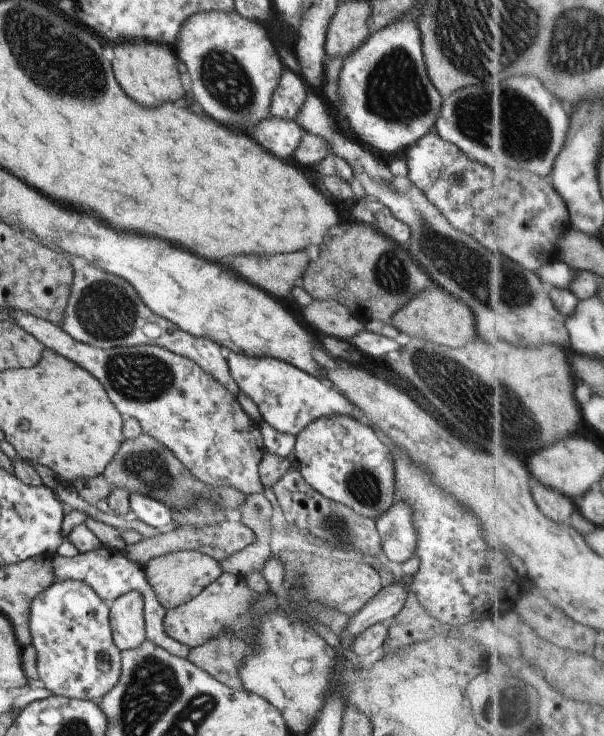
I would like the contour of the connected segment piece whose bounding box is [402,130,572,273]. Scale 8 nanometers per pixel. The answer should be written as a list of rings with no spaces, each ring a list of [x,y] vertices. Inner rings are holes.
[[[432,130],[402,155],[406,162],[407,180],[419,192],[423,192],[429,204],[433,204],[455,230],[471,236],[489,252],[493,254],[502,252],[503,256],[515,260],[517,264],[523,265],[523,268],[531,269],[535,273],[545,264],[561,259],[559,240],[562,240],[565,232],[572,228],[571,214],[565,200],[559,196],[558,189],[547,177],[530,170],[514,169],[504,165],[482,165],[469,160],[455,144],[441,140]]]

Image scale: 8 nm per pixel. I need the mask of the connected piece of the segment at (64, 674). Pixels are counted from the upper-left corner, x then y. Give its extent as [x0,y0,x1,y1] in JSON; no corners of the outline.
[29,580,120,702]

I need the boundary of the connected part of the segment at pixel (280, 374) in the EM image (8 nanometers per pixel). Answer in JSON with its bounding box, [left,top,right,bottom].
[224,350,371,436]

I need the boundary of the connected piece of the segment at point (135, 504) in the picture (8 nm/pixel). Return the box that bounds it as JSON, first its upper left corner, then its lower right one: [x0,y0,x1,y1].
[128,492,172,531]

